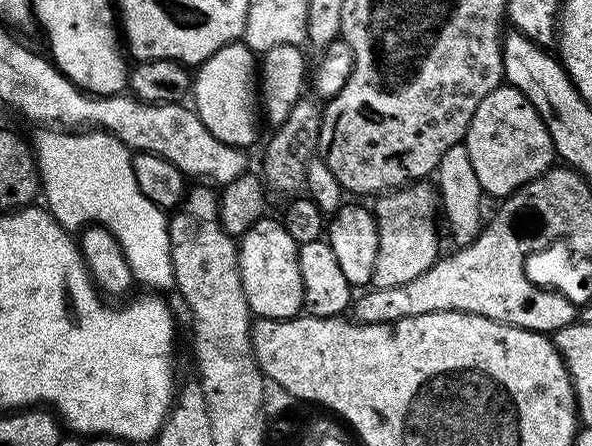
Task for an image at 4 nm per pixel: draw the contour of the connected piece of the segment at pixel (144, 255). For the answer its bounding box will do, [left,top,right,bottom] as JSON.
[33,129,174,288]

